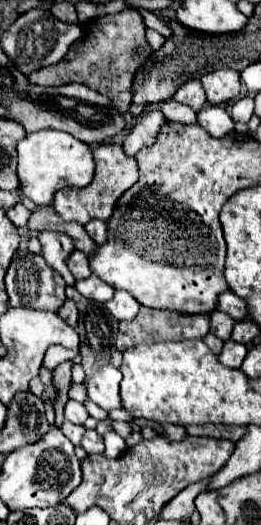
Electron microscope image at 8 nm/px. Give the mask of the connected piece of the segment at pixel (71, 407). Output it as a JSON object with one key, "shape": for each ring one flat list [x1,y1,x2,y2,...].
{"shape":[[70,399,70,401,66,403,66,407,64,407,64,417,66,417,68,421,76,423,76,425,82,425,82,423,88,419,88,411,86,411,86,407,84,407,82,403]]}

